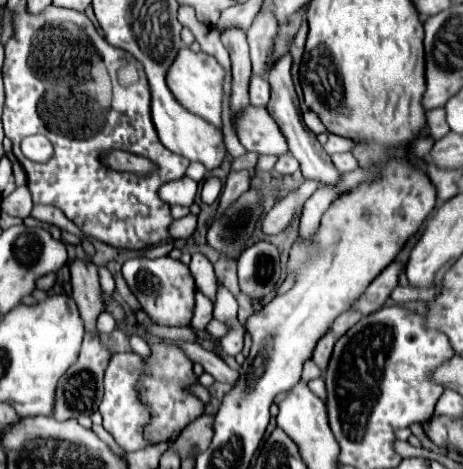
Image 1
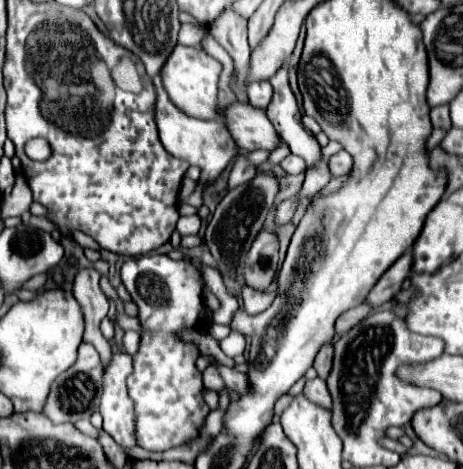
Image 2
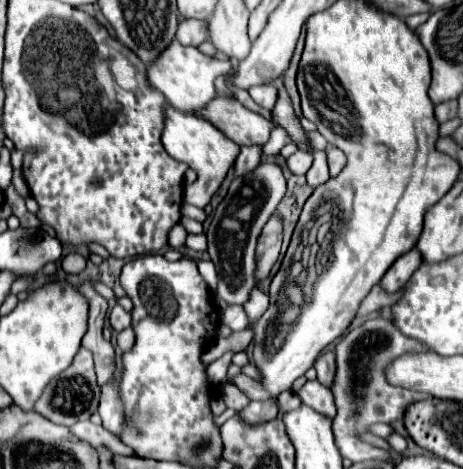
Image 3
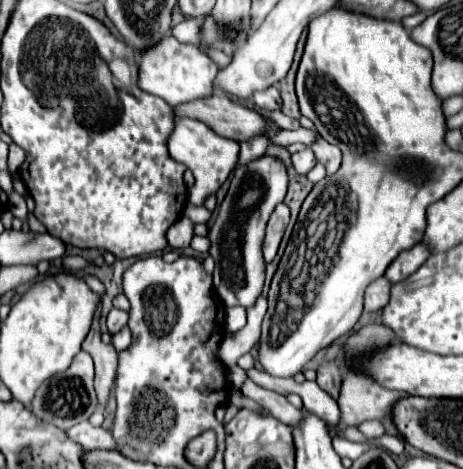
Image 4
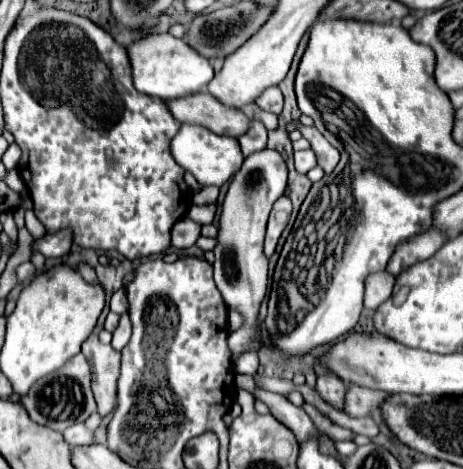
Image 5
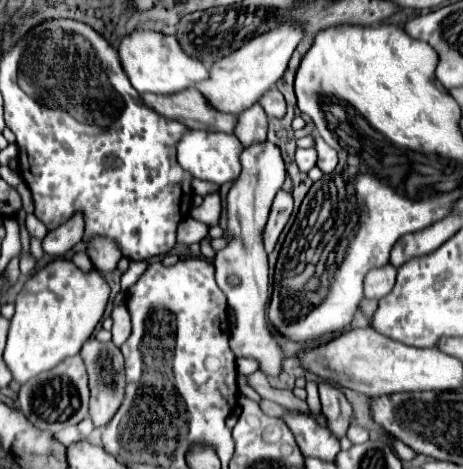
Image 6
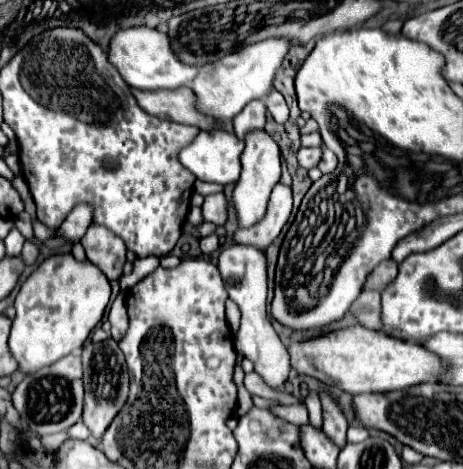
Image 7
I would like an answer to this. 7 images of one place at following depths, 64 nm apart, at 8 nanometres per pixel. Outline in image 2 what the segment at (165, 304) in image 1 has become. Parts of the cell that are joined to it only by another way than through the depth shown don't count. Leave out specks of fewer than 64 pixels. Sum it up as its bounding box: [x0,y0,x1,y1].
[122,254,210,452]

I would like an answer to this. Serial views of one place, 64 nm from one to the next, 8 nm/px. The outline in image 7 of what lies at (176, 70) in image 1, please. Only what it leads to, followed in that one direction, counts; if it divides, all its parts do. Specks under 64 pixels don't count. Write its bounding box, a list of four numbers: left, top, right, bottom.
[106,26,198,90]

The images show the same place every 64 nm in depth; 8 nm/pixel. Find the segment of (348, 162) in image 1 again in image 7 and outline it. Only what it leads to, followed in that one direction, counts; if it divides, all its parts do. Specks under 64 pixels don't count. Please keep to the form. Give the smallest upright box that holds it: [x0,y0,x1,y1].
[318,146,336,174]

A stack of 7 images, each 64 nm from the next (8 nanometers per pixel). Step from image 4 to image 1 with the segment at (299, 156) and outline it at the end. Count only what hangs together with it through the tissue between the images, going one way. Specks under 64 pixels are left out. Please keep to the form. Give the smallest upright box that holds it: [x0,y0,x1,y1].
[274,154,300,174]

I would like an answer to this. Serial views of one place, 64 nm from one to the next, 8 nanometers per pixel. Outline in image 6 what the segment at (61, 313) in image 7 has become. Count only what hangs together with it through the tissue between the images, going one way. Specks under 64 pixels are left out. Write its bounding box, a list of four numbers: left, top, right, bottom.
[4,260,110,384]

